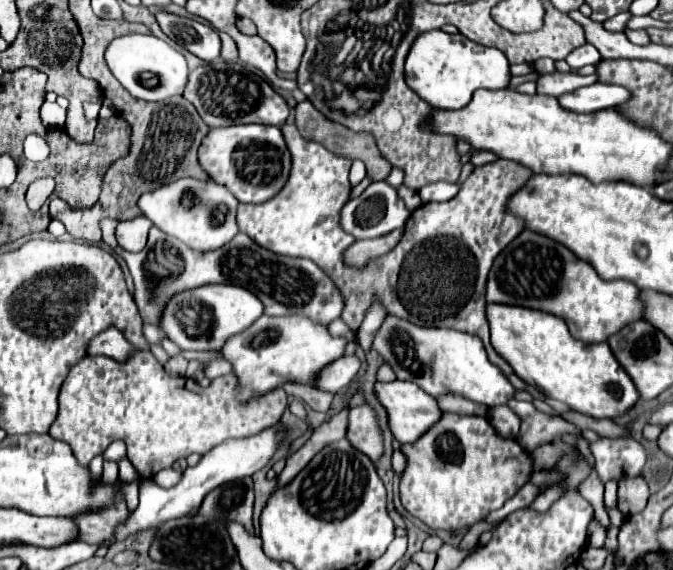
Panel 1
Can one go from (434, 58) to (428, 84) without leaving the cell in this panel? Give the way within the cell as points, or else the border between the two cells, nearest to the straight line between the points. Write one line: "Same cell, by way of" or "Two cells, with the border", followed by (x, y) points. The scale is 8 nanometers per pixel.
Same cell, by way of (432, 71)

